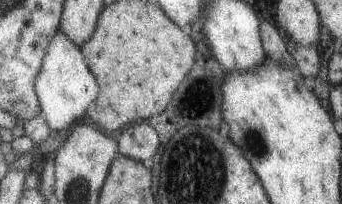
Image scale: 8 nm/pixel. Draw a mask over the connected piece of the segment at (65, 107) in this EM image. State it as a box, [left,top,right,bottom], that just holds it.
[36,32,99,129]

